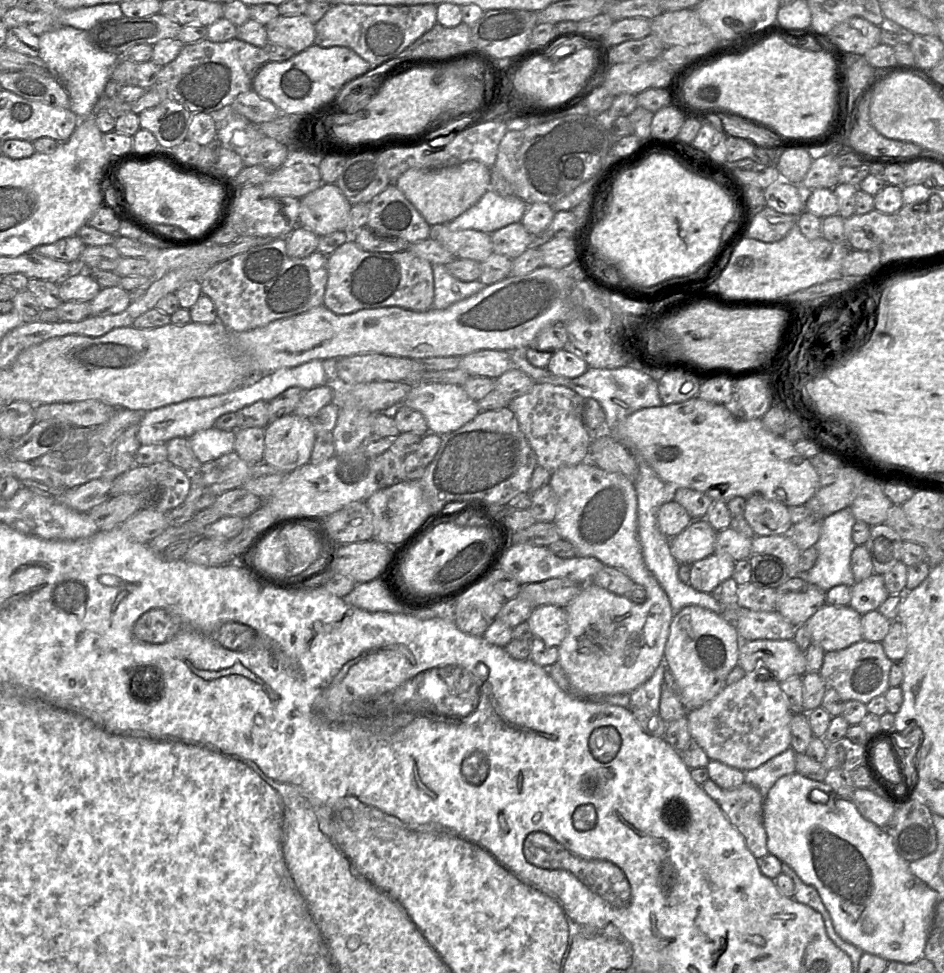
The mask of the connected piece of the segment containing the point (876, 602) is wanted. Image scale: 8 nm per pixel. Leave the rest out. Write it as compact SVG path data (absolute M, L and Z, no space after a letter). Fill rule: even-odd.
M873 573L868 578L855 582L851 586L850 606L863 615L877 610L889 595L883 576Z

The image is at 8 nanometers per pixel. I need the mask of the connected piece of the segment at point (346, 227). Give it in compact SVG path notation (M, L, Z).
M323 183L299 201L299 226L319 236L329 235L336 231L350 233L352 204L336 184Z

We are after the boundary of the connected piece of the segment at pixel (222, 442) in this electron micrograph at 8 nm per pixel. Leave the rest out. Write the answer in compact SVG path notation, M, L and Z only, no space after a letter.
M211 427L193 434L189 438L192 450L203 464L235 451L235 431Z

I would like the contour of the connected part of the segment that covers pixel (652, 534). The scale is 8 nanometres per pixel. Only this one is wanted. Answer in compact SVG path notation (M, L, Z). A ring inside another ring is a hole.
M637 458L637 463L638 471L634 484L638 500L638 537L648 569L666 592L674 612L678 612L686 606L697 605L722 615L723 606L714 596L714 593L698 591L679 578L678 568L680 563L672 553L671 538L664 535L658 526L657 512L664 503L674 499L674 487L660 479L652 467L642 458Z

